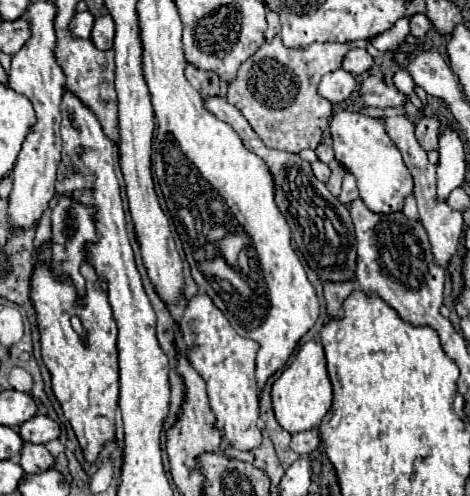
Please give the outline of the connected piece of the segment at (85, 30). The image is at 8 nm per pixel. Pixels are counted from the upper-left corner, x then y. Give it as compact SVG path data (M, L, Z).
M79 12L79 14L75 14L75 18L69 24L69 32L75 38L89 38L93 22L95 22L95 18L89 12Z

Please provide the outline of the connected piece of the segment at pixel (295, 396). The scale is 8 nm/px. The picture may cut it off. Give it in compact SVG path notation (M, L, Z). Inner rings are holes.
M307 342L305 346L299 348L293 362L283 370L283 374L273 384L271 400L273 400L277 422L287 432L297 434L319 426L323 416L329 412L333 400L331 380L327 374L327 362L325 362L325 352L321 342Z

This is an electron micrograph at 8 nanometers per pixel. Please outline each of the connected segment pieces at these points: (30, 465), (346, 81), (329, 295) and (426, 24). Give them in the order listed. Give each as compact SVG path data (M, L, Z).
M25 442L23 452L21 452L21 466L27 474L45 472L55 466L55 456L51 456L43 444Z
M343 68L325 74L319 84L319 94L329 102L343 102L353 90L357 90L357 82L353 74L345 72Z
M327 282L325 284L325 302L327 302L327 316L329 318L341 318L343 316L343 300L353 292L355 282Z
M417 14L417 16L411 16L411 34L417 38L417 40L423 40L427 30L431 28L431 20L425 16L425 14Z

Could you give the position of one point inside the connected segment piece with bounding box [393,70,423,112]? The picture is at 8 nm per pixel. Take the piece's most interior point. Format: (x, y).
(404, 82)

